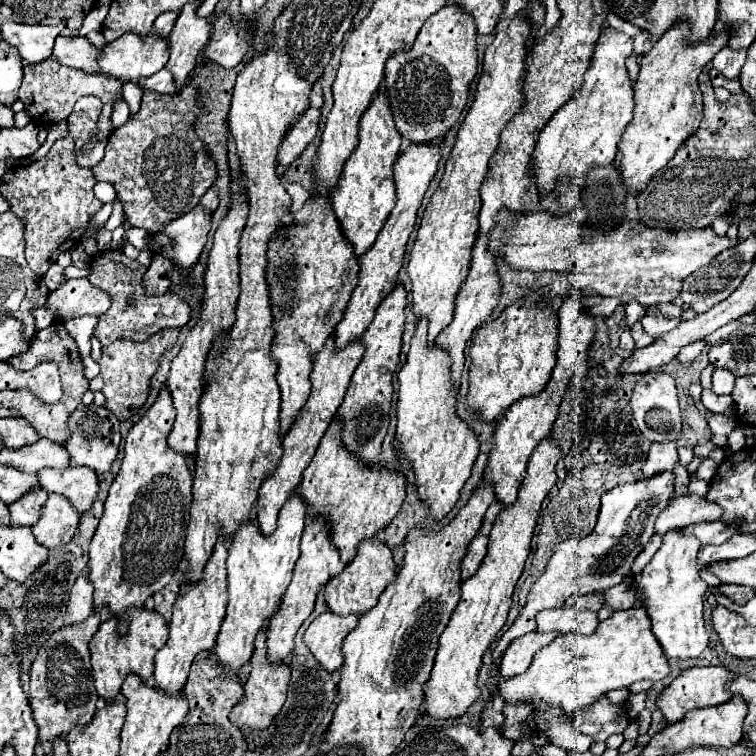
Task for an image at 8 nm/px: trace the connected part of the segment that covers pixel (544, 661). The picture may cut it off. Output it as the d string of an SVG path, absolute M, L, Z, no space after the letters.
M640 605L626 611L614 611L612 617L600 621L590 637L578 633L556 637L556 641L534 655L532 667L526 673L502 681L498 691L504 695L506 703L530 701L532 707L542 709L554 705L572 715L576 709L592 705L600 695L612 689L626 689L642 679L660 681L668 673L668 659L650 629L646 609Z

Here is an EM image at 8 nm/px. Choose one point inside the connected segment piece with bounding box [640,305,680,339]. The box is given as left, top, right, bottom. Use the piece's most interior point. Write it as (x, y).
(656, 325)

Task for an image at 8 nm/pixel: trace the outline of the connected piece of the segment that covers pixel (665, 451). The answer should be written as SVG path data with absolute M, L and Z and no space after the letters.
M672 441L652 443L650 453L648 453L648 461L642 469L642 479L654 477L664 471L674 471L676 463L678 463L678 451L676 451L676 445L672 445Z

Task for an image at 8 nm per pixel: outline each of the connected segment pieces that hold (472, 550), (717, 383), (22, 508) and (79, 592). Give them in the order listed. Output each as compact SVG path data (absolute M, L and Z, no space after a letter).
M476 535L468 547L468 555L462 561L462 581L466 581L468 577L472 577L478 569L478 565L482 563L482 559L486 557L486 547L488 547L488 537L486 535Z
M716 369L714 371L714 387L712 391L716 395L730 395L734 389L734 375L728 369Z
M40 489L40 493L28 493L28 497L22 497L20 501L10 505L10 517L14 527L32 527L40 519L40 511L48 499L48 493Z
M82 575L80 581L76 581L76 585L72 587L70 601L68 601L68 613L66 613L62 627L78 625L86 621L86 617L92 613L92 591L94 591L92 583L88 581L86 575Z

